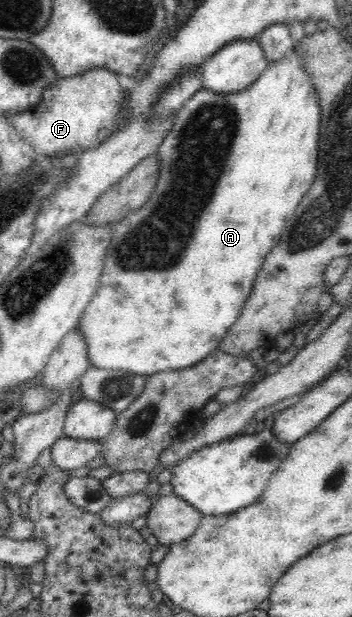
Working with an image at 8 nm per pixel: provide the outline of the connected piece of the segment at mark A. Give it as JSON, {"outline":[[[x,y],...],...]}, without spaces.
{"outline":[[[296,42],[292,44],[292,50],[288,54],[284,54],[282,58],[274,62],[268,62],[264,72],[248,88],[240,92],[218,94],[202,86],[186,101],[186,104],[175,114],[170,132],[164,136],[164,140],[160,142],[156,150],[159,167],[154,190],[150,192],[144,206],[112,225],[110,244],[106,246],[104,260],[102,260],[98,290],[78,316],[75,328],[84,337],[90,365],[100,370],[118,370],[136,376],[150,377],[158,372],[178,371],[199,364],[217,348],[220,338],[234,324],[246,298],[250,296],[256,274],[276,238],[282,232],[286,220],[295,211],[301,198],[308,192],[316,178],[320,121],[318,93],[315,91],[310,75],[305,71],[303,56]]]}

